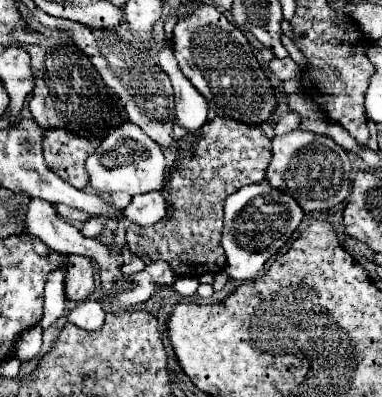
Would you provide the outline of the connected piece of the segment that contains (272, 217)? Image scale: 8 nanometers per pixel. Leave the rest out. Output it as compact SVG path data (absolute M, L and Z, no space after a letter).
M246 185L238 193L228 195L224 203L224 231L222 231L222 247L228 257L226 273L232 279L254 279L264 263L288 241L294 229L300 225L304 211L300 205L286 193L266 185Z

